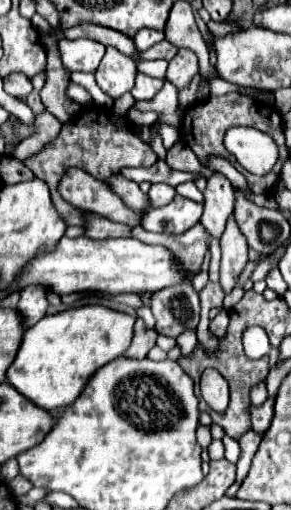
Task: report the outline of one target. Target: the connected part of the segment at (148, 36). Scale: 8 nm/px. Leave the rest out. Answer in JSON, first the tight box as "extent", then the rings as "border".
{"extent":[134,27,164,51],"border":[[[148,27],[140,29],[140,31],[134,35],[134,43],[138,43],[140,51],[150,49],[152,45],[156,45],[156,43],[162,41],[162,39],[164,39],[164,33],[162,33],[162,31],[154,31],[154,29],[148,29]]]}

